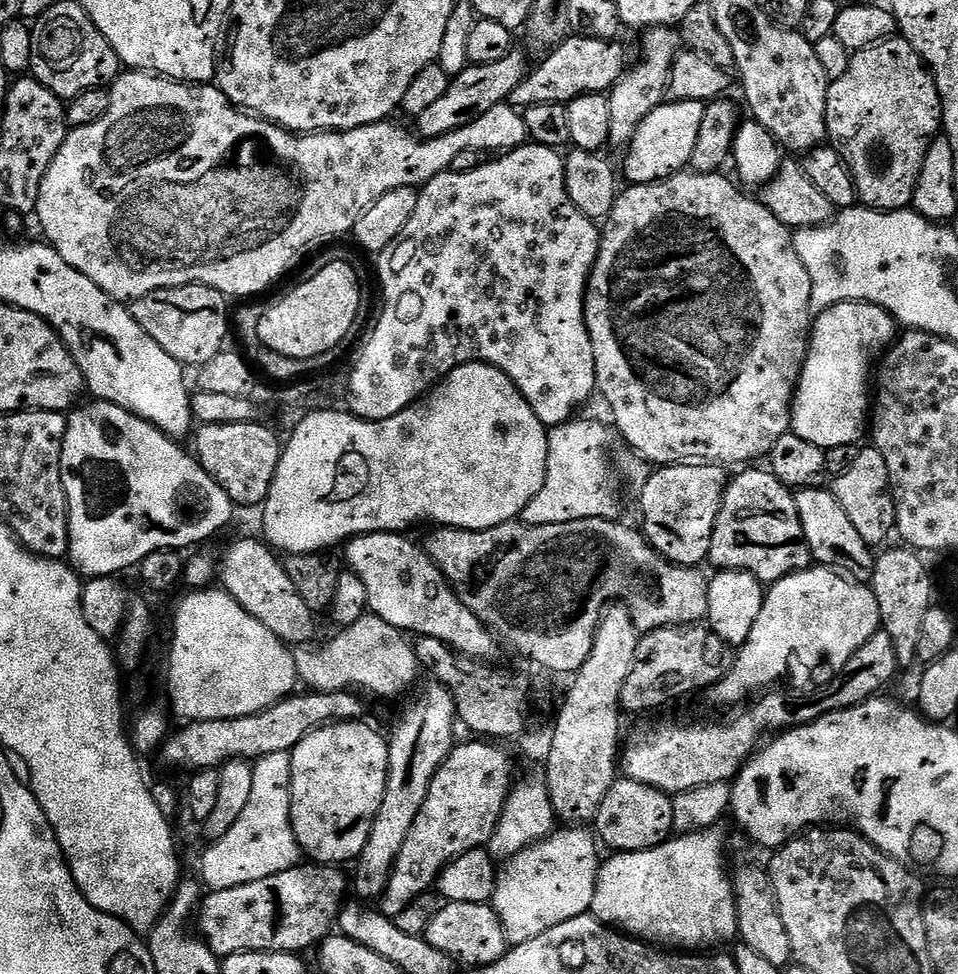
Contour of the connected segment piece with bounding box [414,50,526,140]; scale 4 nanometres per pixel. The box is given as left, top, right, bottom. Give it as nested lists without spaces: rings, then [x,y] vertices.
[[[520,50],[506,54],[502,62],[474,64],[464,68],[462,74],[449,79],[446,94],[442,94],[442,98],[438,98],[438,102],[433,102],[422,115],[415,117],[415,131],[426,140],[436,140],[440,136],[457,132],[459,128],[471,124],[476,117],[511,101],[518,82],[522,82],[525,75],[524,56]]]

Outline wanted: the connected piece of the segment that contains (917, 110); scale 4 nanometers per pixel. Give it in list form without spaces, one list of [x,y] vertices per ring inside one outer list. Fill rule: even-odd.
[[[902,38],[884,40],[873,48],[853,55],[850,70],[831,81],[826,98],[826,126],[831,147],[846,162],[856,187],[859,203],[878,212],[898,212],[912,203],[922,164],[931,141],[942,128],[940,95],[932,73],[923,58]]]

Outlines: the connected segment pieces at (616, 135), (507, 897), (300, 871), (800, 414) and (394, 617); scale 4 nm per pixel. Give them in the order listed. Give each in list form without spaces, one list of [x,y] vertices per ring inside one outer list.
[[[675,27],[649,28],[640,40],[640,56],[644,61],[633,67],[620,83],[607,93],[610,102],[610,138],[609,145],[614,149],[627,149],[634,138],[638,126],[658,105],[665,103],[668,94],[668,79],[677,56],[682,51],[682,37]]]
[[[564,826],[548,839],[522,850],[499,869],[490,903],[504,924],[509,945],[530,942],[530,938],[538,938],[538,934],[591,909],[602,863],[596,848],[597,837],[587,827]]]
[[[304,862],[262,882],[225,892],[209,891],[201,899],[195,931],[217,958],[243,952],[304,954],[307,948],[323,944],[337,927],[340,909],[346,903],[344,895],[350,892],[349,877],[347,880],[340,872],[332,866]]]
[[[836,304],[819,313],[812,325],[808,357],[800,375],[800,385],[796,388],[796,397],[792,400],[791,431],[806,438],[806,442],[814,442],[814,446],[825,450],[856,444],[863,432],[865,435],[866,421],[870,416],[870,377],[873,375],[874,365],[892,347],[897,335],[898,324],[892,319],[892,313],[877,304]]]
[[[367,532],[364,536],[356,536],[347,541],[347,567],[362,580],[371,615],[390,622],[390,626],[400,629],[405,634],[416,632],[417,637],[438,638],[449,644],[452,651],[461,657],[469,656],[470,659],[476,660],[472,662],[495,661],[492,659],[499,654],[501,648],[497,637],[493,636],[487,626],[457,598],[447,578],[441,574],[439,566],[429,558],[427,551],[421,545],[419,548],[418,545],[411,544],[408,538],[407,535],[395,532]]]

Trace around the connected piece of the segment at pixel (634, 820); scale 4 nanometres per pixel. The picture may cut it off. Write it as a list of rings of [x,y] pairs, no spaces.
[[[618,778],[614,786],[610,786],[610,794],[606,794],[606,802],[594,821],[594,832],[599,843],[604,844],[613,853],[641,852],[647,848],[656,848],[673,835],[672,823],[674,810],[673,797],[666,792],[659,792],[642,782],[634,782],[627,778]]]

